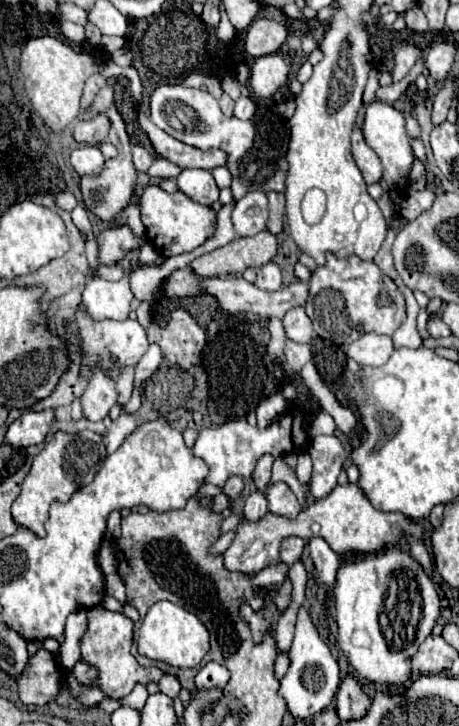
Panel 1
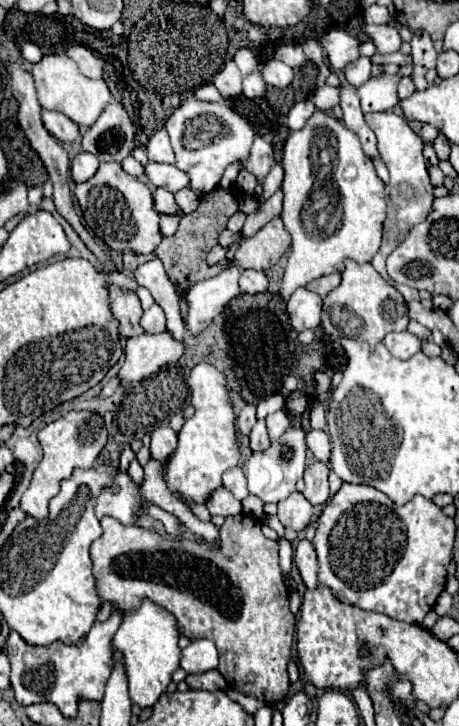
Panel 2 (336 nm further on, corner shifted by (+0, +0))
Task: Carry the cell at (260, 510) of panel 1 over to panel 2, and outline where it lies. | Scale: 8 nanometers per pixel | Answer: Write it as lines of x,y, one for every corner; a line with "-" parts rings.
290,428
278,442
274,442
264,452
254,452
246,462
246,478
250,494
258,496
262,502
280,502
290,492
294,492
296,480
302,476
306,466
306,442
302,428

